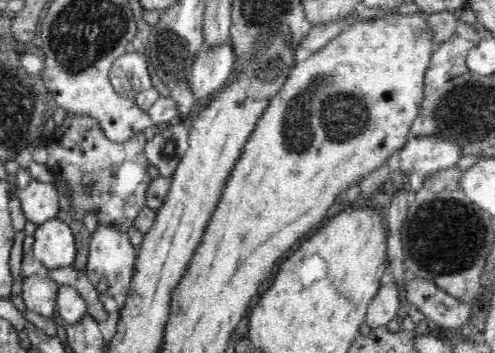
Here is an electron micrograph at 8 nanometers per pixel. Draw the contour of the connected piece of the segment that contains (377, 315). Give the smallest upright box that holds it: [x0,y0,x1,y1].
[365,282,400,329]

